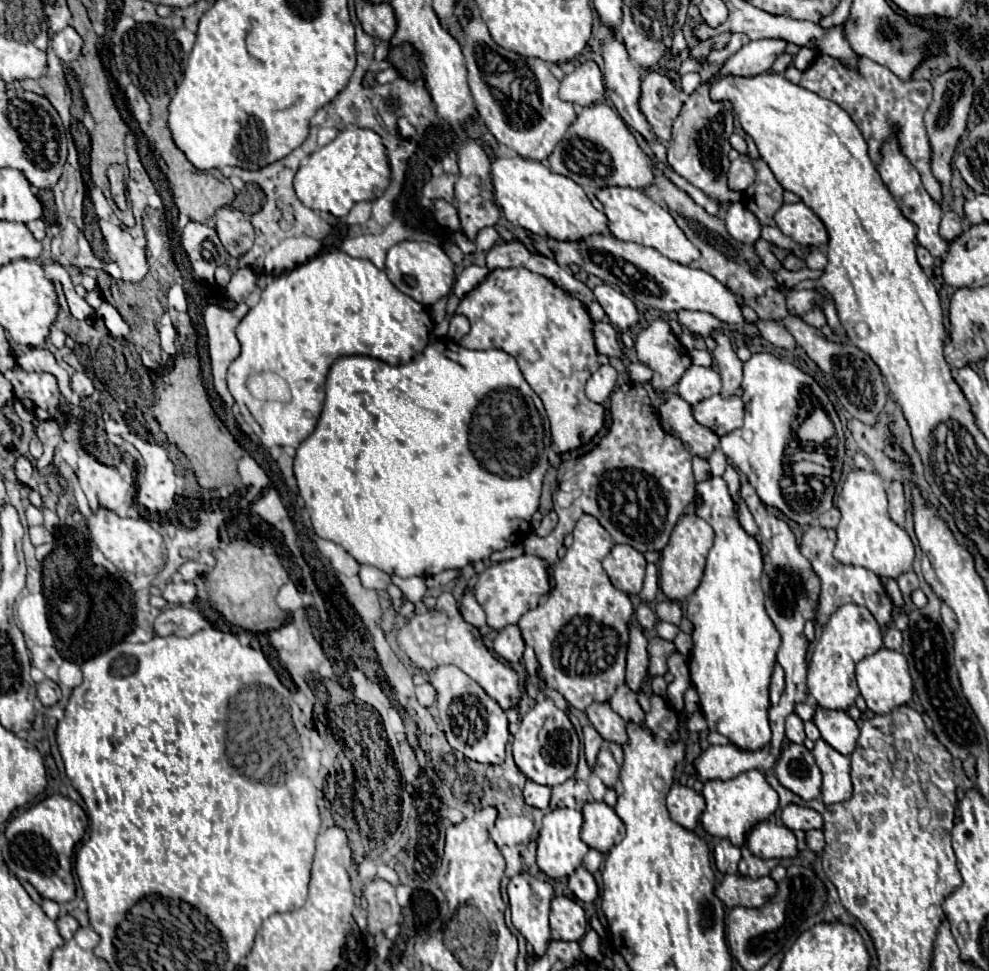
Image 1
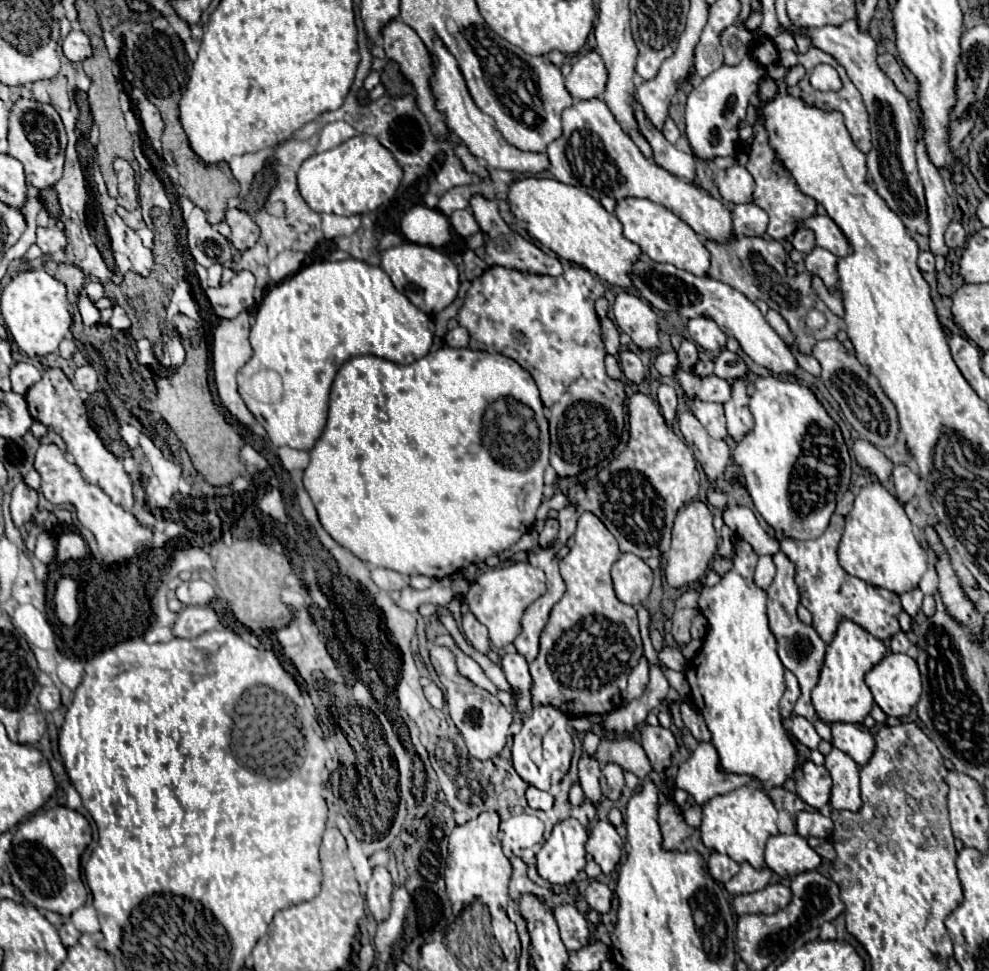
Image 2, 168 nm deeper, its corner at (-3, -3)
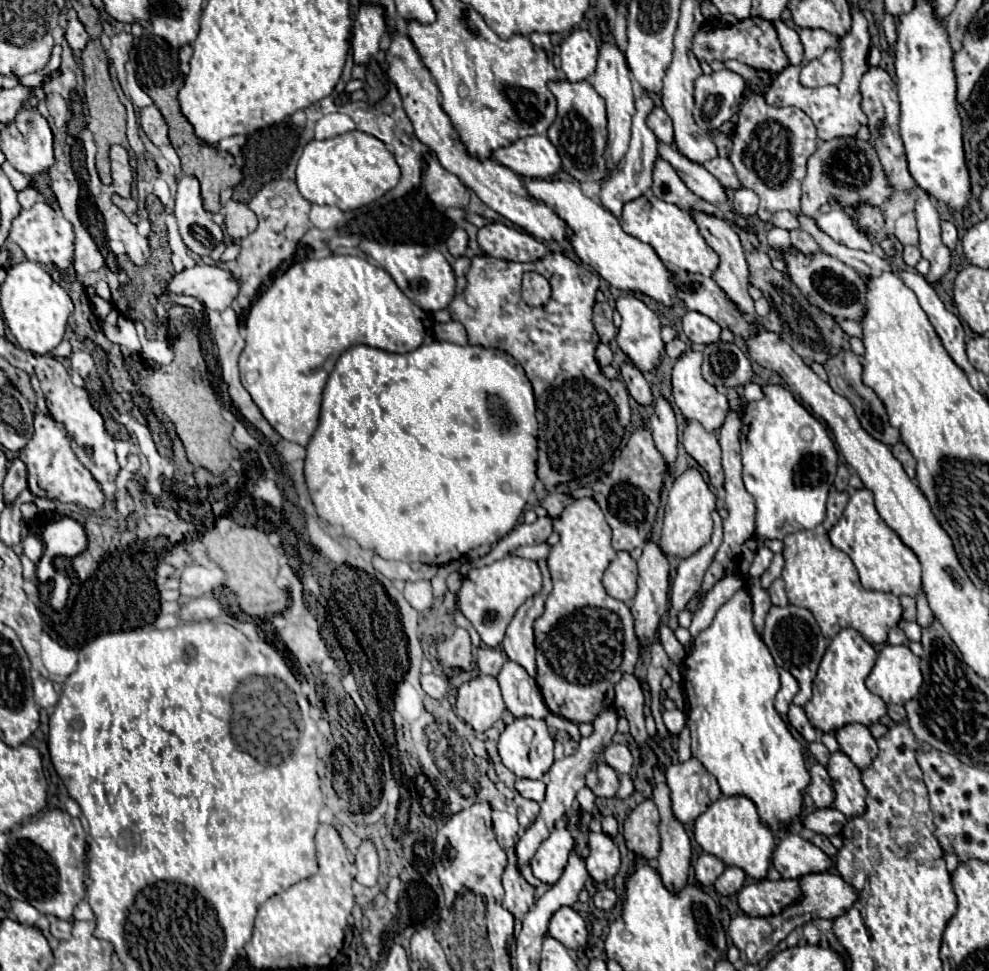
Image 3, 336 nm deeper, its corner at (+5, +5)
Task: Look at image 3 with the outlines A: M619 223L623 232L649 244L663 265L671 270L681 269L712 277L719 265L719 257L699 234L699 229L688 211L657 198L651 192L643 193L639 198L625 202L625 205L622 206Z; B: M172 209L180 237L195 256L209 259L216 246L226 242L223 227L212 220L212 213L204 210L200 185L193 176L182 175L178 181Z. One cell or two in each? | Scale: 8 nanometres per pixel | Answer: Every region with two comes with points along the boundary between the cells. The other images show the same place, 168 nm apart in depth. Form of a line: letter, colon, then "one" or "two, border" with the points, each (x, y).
A: one
B: one

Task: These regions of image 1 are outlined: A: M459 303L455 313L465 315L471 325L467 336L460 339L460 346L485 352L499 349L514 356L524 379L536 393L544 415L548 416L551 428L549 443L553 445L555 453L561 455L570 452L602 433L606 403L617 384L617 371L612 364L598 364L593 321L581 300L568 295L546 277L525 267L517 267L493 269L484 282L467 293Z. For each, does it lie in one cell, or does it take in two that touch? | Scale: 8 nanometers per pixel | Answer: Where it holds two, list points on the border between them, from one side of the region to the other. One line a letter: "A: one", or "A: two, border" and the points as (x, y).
A: two, border (599, 365), (587, 379), (584, 385), (584, 394), (593, 402), (605, 405)

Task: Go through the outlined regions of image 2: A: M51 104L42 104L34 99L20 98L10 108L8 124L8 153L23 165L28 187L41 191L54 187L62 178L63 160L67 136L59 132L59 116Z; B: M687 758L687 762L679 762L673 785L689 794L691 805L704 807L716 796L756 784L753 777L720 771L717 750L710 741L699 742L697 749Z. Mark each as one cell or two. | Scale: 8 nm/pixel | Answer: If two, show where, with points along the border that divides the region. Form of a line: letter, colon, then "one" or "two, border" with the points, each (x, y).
A: one
B: one

